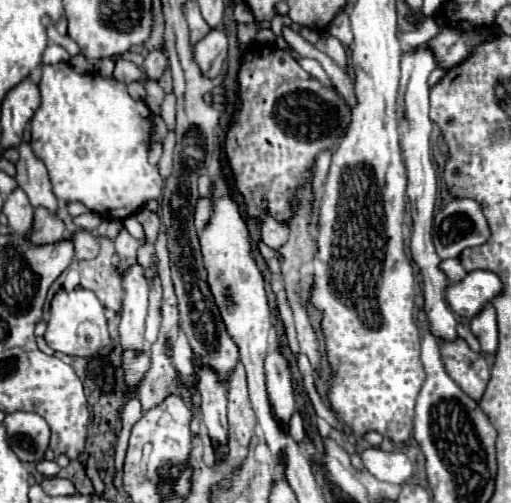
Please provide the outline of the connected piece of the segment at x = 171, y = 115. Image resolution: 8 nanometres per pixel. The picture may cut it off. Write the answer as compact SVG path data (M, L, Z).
M169 91L161 103L161 117L169 129L175 127L175 95Z

